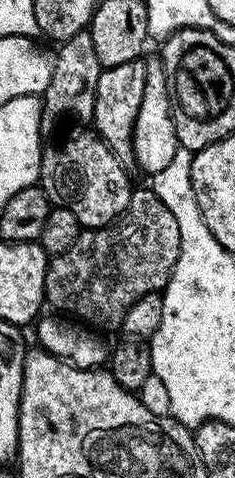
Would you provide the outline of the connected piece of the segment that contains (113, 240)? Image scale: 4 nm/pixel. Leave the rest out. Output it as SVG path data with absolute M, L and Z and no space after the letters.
M135 187L130 193L128 206L118 219L103 228L87 228L64 254L53 257L46 266L46 300L51 309L65 314L94 330L121 329L124 318L144 294L161 293L180 258L180 225L172 210L156 198L153 187Z

